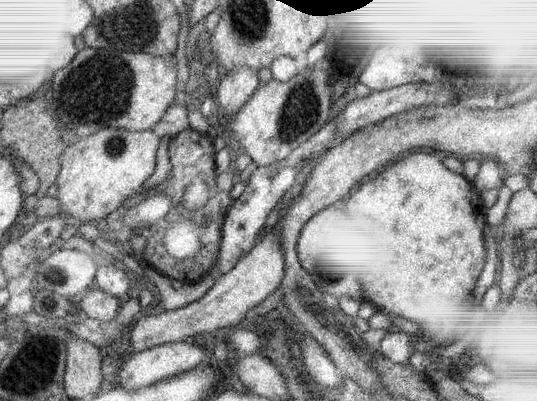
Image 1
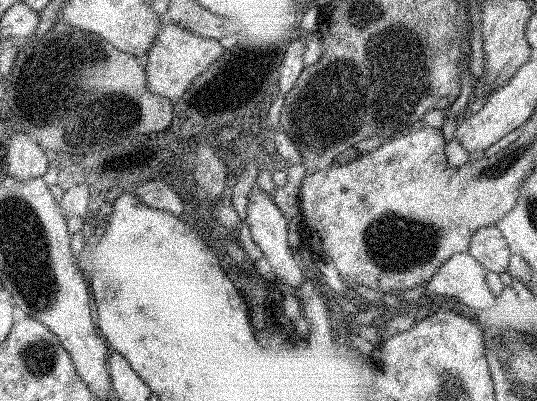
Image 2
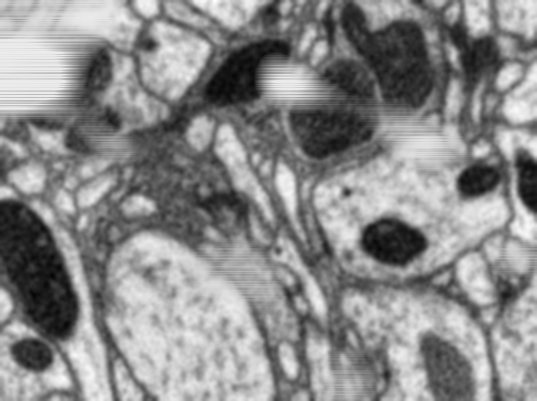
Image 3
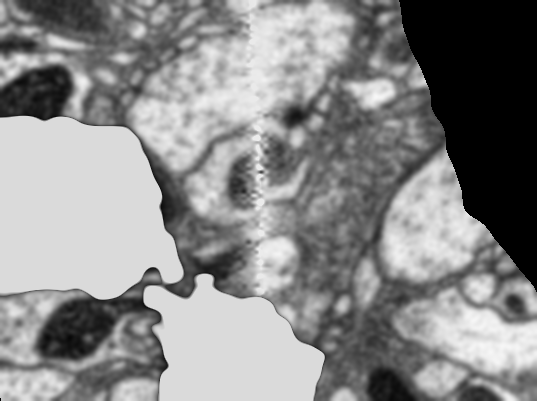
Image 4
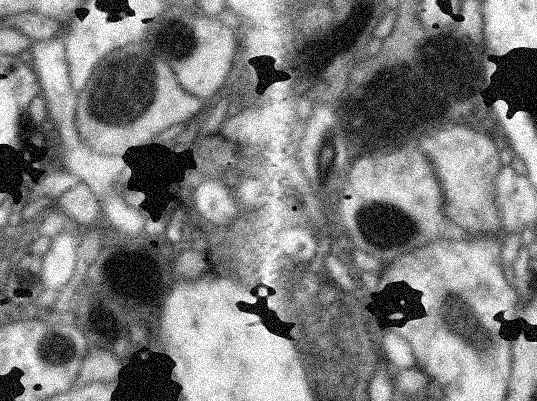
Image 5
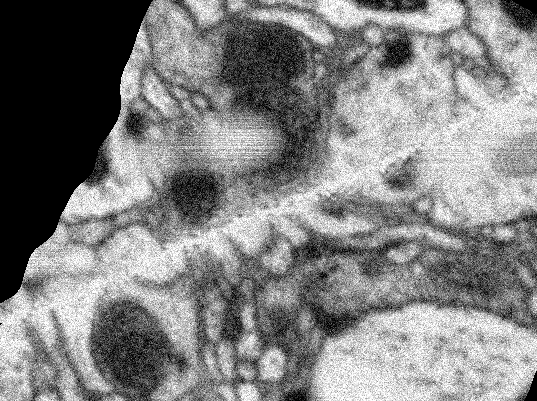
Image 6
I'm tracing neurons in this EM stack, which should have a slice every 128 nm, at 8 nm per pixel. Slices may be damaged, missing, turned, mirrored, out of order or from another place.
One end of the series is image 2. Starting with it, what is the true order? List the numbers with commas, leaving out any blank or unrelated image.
2, 3, 6, 5, 4, 1

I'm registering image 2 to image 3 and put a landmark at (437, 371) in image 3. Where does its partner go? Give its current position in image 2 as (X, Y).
(437, 371)

